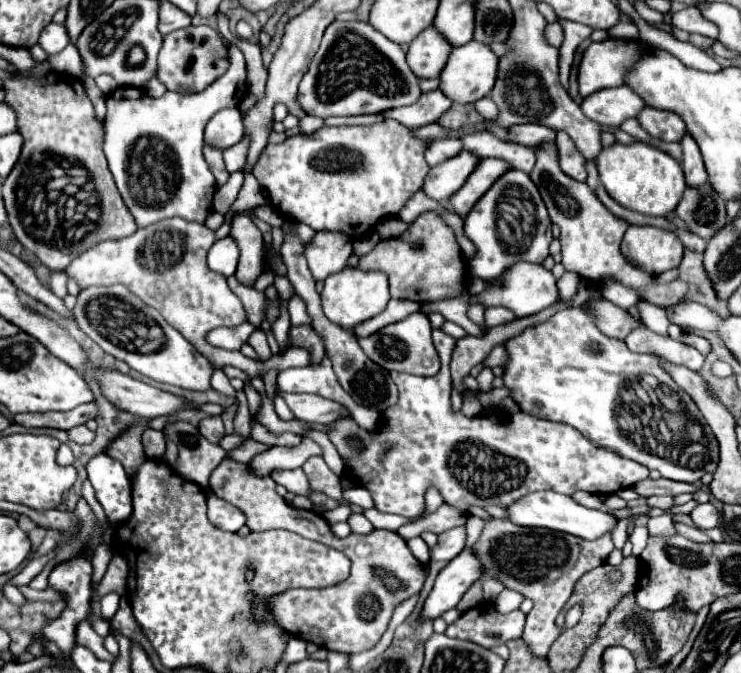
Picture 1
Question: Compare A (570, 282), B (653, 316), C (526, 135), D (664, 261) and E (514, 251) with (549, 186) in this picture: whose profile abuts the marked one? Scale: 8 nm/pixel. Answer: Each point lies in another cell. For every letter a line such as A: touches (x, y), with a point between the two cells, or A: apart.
A: touches (573, 271)
B: touches (653, 303)
C: touches (544, 142)
D: touches (628, 260)
E: touches (540, 197)

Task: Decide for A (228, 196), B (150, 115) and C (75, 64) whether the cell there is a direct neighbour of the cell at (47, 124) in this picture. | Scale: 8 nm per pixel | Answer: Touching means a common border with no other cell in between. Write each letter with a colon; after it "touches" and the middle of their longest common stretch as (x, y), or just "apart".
A: apart
B: touches (113, 178)
C: touches (67, 73)

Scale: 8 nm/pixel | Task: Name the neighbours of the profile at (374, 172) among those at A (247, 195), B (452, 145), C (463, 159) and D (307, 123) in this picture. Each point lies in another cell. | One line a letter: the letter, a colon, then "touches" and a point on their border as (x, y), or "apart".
A: touches (260, 186)
B: touches (424, 156)
C: touches (424, 178)
D: touches (313, 131)

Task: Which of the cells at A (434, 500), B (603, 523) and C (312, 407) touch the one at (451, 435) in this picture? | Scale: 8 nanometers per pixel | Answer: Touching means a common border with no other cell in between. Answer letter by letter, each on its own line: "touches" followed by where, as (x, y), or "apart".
A: touches (424, 498)
B: touches (537, 491)
C: touches (338, 418)

